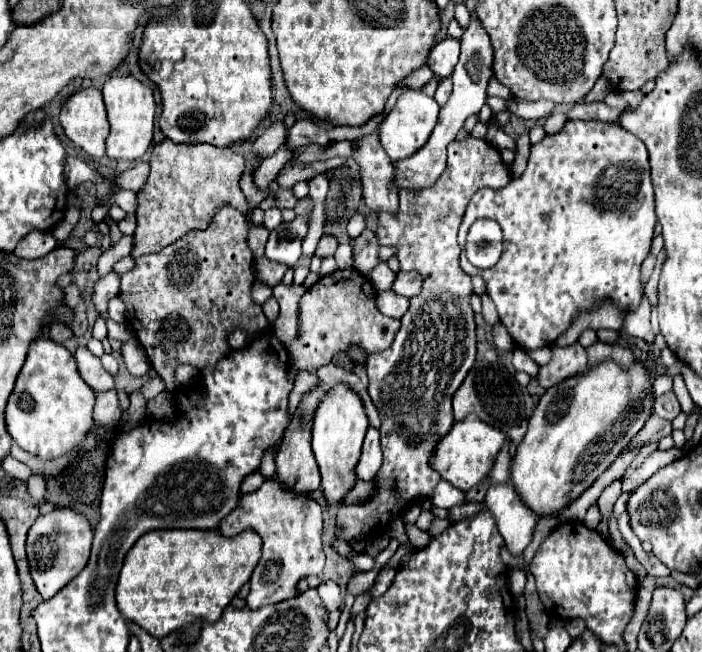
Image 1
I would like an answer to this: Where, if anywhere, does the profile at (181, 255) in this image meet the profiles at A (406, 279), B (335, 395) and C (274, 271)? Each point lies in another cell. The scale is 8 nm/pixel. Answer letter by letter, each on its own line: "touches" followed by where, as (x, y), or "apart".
A: apart
B: apart
C: touches (253, 269)

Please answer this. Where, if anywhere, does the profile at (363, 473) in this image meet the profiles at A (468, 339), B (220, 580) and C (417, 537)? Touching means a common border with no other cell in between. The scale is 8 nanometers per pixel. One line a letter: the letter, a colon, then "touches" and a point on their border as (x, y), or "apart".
A: touches (381, 452)
B: apart
C: apart

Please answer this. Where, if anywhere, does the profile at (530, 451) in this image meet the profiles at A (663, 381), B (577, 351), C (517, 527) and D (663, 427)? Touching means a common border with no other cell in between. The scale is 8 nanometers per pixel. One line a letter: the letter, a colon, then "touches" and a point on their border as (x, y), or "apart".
A: touches (652, 387)
B: touches (566, 378)
C: touches (522, 499)
D: touches (643, 426)

